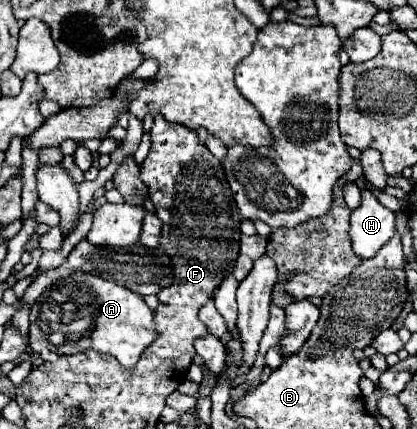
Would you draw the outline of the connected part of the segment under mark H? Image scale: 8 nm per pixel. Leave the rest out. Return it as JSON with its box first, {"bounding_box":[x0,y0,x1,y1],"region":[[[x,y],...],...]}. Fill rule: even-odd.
{"bounding_box":[350,189,394,261],"region":[[[364,189],[362,205],[350,215],[352,251],[362,261],[372,259],[384,243],[394,235],[394,213],[378,203],[378,199]]]}

